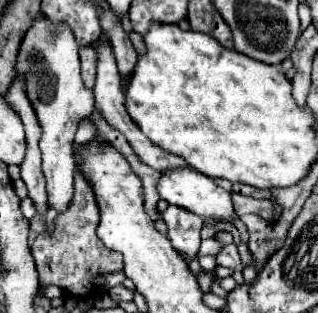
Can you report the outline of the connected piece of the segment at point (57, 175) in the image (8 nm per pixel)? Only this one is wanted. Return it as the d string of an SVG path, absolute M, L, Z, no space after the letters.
M38 17L20 45L16 73L26 77L26 93L30 95L30 101L42 125L40 151L42 171L48 189L48 205L56 209L60 215L62 211L66 211L66 207L70 207L74 199L74 133L78 121L94 111L94 95L92 89L86 89L86 85L80 79L78 43L70 29L64 25L54 27L46 17Z

